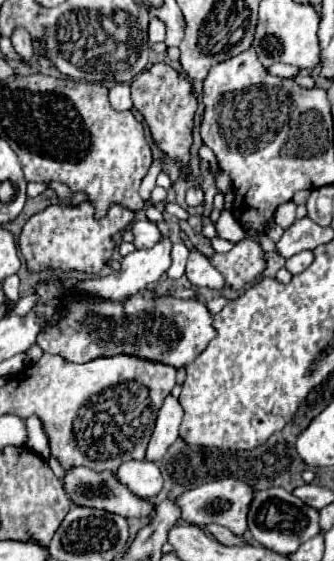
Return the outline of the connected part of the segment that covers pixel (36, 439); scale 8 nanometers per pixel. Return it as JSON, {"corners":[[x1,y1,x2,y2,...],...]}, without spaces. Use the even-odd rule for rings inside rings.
{"corners":[[36,415,28,417,28,419,26,419,26,427,28,427,28,443,26,443,26,445,28,445,34,453,38,453,40,457,48,459,50,447,48,447,48,439,46,439,46,435,44,435,44,431,42,431,40,419,38,419]]}

